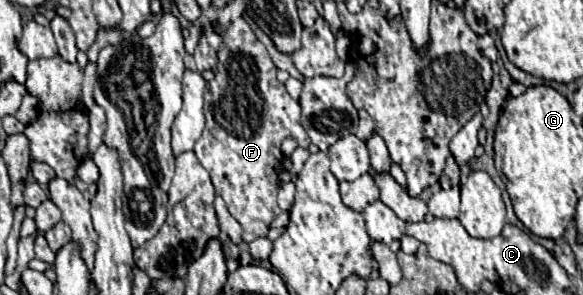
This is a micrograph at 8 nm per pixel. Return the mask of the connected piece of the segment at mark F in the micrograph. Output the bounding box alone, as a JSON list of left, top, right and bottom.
[195,18,311,242]

